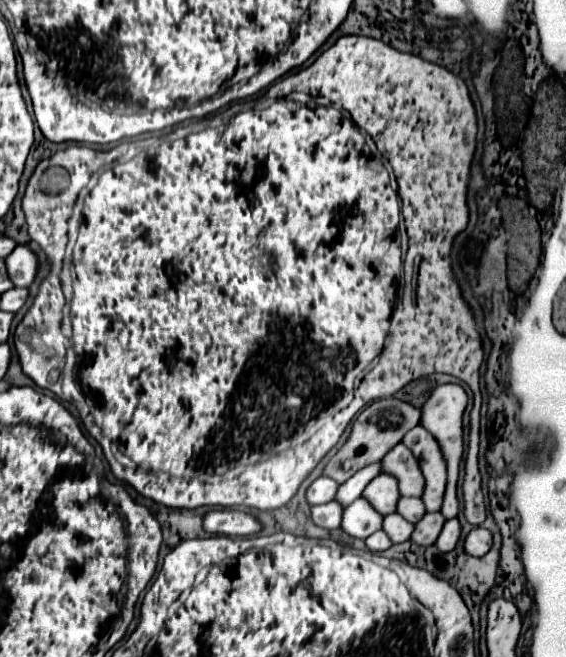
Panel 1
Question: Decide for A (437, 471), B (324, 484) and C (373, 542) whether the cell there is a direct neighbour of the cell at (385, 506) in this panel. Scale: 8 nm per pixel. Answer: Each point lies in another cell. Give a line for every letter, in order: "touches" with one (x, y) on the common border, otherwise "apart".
A: apart
B: apart
C: apart

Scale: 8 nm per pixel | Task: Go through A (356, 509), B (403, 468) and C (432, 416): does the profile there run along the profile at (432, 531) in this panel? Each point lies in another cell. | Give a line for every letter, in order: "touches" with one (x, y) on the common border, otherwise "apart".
A: apart
B: apart
C: touches (443, 515)

